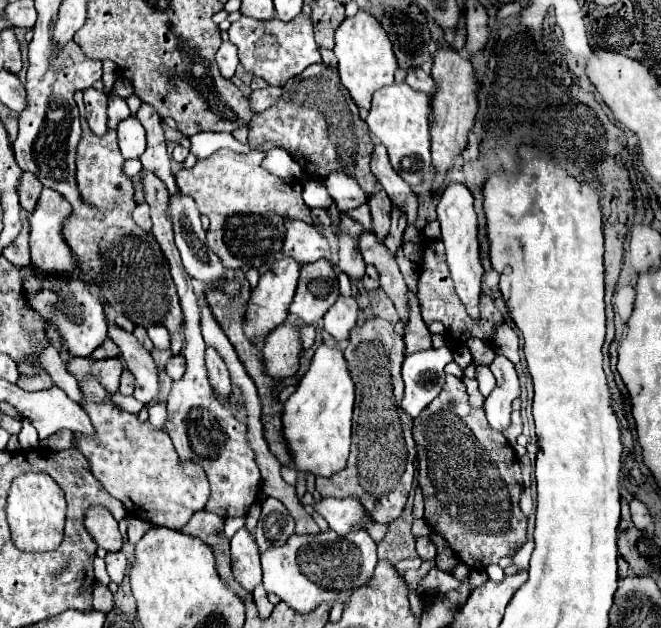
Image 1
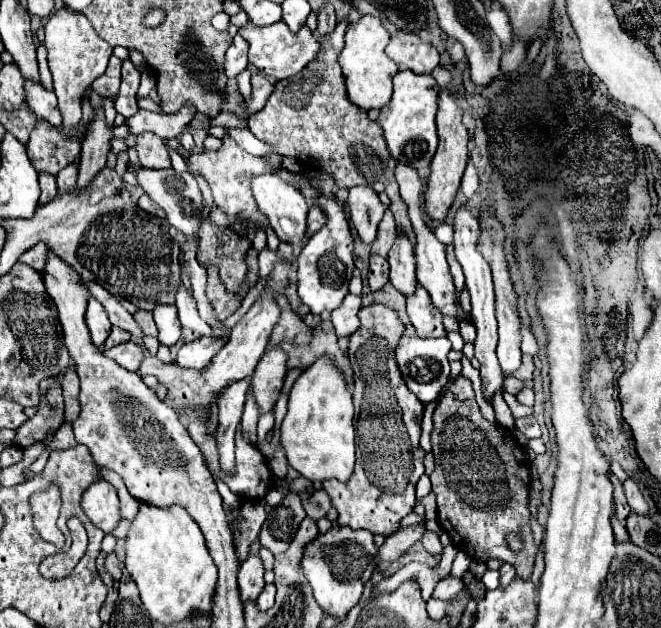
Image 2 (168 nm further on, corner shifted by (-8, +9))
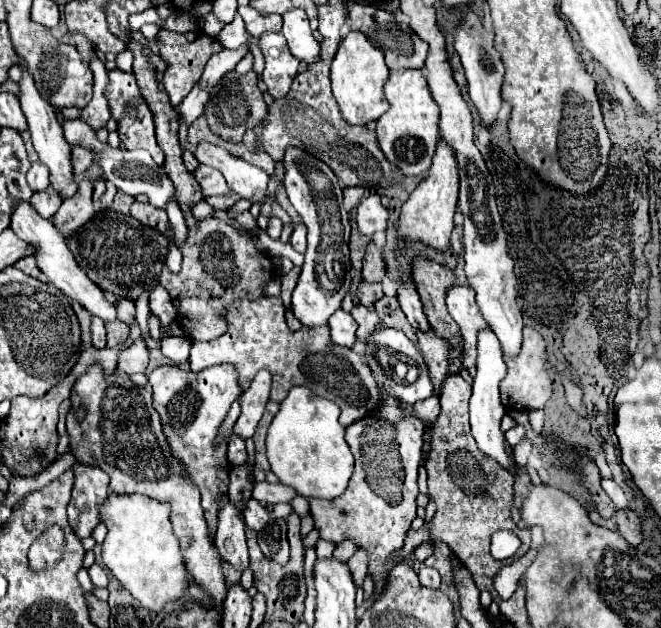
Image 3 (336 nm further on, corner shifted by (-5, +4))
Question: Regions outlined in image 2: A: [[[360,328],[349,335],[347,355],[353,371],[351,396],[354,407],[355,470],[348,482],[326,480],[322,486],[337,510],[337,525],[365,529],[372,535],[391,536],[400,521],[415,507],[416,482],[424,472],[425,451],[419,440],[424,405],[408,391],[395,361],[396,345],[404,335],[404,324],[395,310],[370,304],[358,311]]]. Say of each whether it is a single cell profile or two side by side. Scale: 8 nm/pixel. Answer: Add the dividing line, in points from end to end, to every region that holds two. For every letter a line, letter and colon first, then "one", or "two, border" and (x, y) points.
A: one

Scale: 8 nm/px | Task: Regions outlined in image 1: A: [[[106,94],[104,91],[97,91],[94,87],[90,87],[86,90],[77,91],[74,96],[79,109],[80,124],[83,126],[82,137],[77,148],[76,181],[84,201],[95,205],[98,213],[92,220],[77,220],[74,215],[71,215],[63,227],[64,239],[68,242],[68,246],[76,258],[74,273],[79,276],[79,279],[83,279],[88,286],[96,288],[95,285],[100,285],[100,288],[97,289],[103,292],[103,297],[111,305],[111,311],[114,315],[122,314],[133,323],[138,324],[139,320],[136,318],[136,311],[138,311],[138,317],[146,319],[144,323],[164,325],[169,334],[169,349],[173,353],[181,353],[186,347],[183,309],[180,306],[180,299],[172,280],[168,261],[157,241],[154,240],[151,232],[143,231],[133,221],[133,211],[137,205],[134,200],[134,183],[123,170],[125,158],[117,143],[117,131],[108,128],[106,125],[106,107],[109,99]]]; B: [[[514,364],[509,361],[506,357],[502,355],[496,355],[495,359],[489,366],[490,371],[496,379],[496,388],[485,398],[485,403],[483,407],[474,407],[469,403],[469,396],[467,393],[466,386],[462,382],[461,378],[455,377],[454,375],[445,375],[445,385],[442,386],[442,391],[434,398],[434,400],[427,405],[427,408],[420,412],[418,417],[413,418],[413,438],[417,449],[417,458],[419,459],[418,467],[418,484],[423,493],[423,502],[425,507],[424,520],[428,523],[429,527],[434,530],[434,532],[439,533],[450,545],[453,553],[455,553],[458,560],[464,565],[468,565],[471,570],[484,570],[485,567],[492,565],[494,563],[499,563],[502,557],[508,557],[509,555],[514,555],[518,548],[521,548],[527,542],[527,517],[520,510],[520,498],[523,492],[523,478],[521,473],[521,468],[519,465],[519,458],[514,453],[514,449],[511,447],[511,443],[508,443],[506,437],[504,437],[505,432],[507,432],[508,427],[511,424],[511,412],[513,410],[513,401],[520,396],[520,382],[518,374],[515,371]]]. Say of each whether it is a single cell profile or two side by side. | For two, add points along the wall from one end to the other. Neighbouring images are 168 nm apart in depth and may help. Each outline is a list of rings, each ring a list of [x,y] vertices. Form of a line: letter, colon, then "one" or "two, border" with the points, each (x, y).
A: two, border (83, 90), (82, 99), (87, 124), (96, 133), (102, 133), (108, 128)
B: two, border (483, 407), (487, 422), (497, 432), (503, 434)

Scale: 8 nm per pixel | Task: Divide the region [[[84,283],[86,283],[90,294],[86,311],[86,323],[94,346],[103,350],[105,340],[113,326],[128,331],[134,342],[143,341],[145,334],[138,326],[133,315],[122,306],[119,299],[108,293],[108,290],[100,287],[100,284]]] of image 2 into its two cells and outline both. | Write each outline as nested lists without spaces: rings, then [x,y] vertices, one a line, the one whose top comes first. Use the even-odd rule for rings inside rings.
[[[84,282],[88,288],[90,297],[94,297],[97,302],[102,304],[106,311],[106,315],[110,319],[111,326],[122,328],[131,334],[131,339],[134,342],[143,341],[144,333],[140,326],[138,326],[133,315],[122,306],[119,299],[108,293],[108,290],[100,287],[100,284]]]
[[[90,297],[87,304],[86,323],[94,346],[103,350],[103,345],[111,332],[112,326],[102,304],[97,302],[94,297]]]

